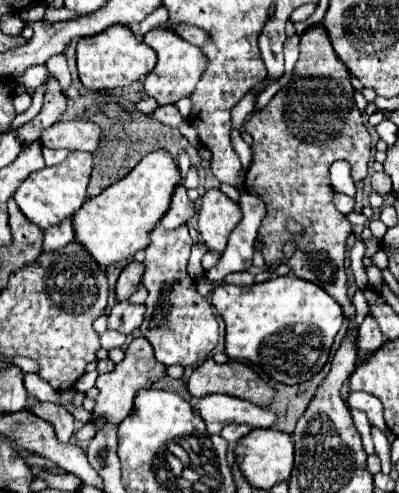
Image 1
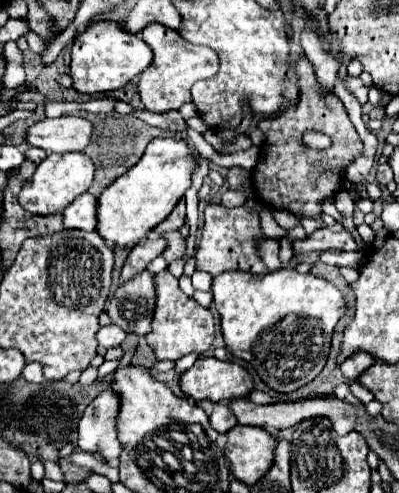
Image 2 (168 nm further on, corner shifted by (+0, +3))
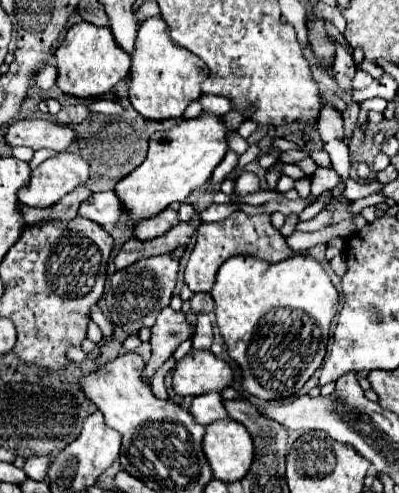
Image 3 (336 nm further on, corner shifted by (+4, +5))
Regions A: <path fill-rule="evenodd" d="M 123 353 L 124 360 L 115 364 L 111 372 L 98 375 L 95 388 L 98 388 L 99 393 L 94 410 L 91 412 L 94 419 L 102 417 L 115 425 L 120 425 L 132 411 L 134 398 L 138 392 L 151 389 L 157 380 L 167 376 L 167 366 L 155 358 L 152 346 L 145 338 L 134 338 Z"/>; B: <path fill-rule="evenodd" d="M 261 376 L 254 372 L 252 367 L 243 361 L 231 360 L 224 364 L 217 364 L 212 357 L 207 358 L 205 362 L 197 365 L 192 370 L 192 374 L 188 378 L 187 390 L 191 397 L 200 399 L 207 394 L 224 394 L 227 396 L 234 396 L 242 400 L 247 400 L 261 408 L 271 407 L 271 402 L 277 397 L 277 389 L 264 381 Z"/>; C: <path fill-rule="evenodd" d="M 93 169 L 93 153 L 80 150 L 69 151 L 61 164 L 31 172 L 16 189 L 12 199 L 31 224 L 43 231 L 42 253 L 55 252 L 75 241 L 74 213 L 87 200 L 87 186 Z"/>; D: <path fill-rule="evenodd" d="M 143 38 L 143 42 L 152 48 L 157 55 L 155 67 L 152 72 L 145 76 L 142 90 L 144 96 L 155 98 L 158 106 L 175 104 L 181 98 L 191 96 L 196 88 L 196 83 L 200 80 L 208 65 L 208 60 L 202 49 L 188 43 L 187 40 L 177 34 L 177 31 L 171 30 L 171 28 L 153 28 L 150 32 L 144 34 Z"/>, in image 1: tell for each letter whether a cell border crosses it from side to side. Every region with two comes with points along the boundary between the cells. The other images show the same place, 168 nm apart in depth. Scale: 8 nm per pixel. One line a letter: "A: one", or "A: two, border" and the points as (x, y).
A: one
B: one
C: two, border (72, 217), (68, 216), (60, 223), (51, 225), (43, 231)
D: one

